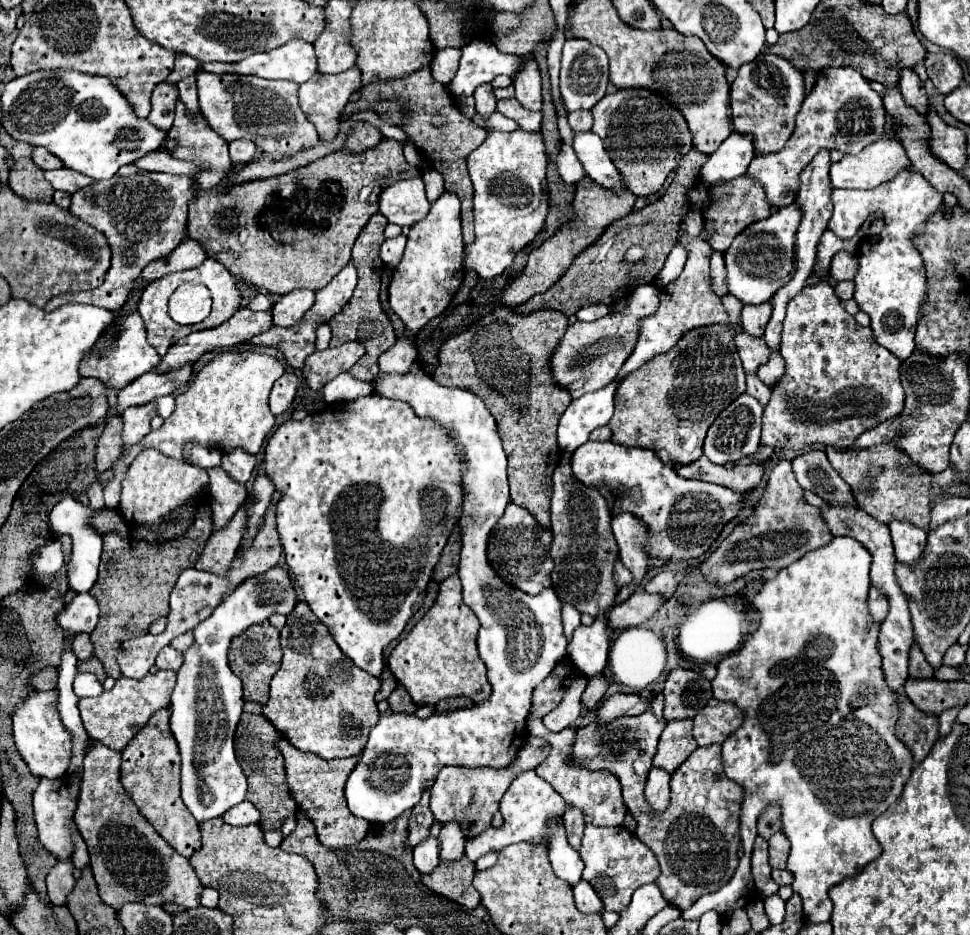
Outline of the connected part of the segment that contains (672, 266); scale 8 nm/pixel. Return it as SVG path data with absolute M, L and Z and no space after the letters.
M676 242L676 246L672 248L662 272L660 272L660 280L658 284L660 286L666 286L670 284L672 280L676 280L684 268L684 262L686 262L686 244L684 242Z

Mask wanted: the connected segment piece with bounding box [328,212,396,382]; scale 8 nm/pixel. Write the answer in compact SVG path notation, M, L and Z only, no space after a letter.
M376 212L368 224L364 226L364 230L358 234L356 244L352 248L352 260L358 268L358 286L354 288L354 296L348 300L348 304L334 316L330 318L330 328L332 328L332 340L330 340L330 348L336 348L344 342L360 342L366 348L366 354L352 366L352 376L356 376L358 380L368 380L372 382L378 374L378 356L386 350L390 350L396 344L396 336L394 336L394 328L388 320L388 316L382 312L380 308L380 300L378 300L378 292L380 292L380 276L382 276L382 260L378 256L378 248L384 242L384 228L386 228L386 218Z

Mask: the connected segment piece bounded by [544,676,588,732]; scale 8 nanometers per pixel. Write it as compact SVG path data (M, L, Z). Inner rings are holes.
M580 676L576 678L576 684L570 684L564 692L564 698L560 700L562 704L556 706L548 716L544 716L544 726L550 730L550 732L558 732L558 730L564 730L568 726L572 726L576 722L576 718L580 716L580 696L586 688L586 676Z

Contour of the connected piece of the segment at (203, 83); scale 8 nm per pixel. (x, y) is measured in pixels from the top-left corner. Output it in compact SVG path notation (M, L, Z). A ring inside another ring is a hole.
M196 72L196 86L200 98L200 112L204 114L208 126L226 142L232 142L236 138L248 138L256 142L262 152L268 152L278 160L302 148L310 148L318 140L314 124L300 110L298 84L294 82L266 80L242 74L218 76L210 72Z

